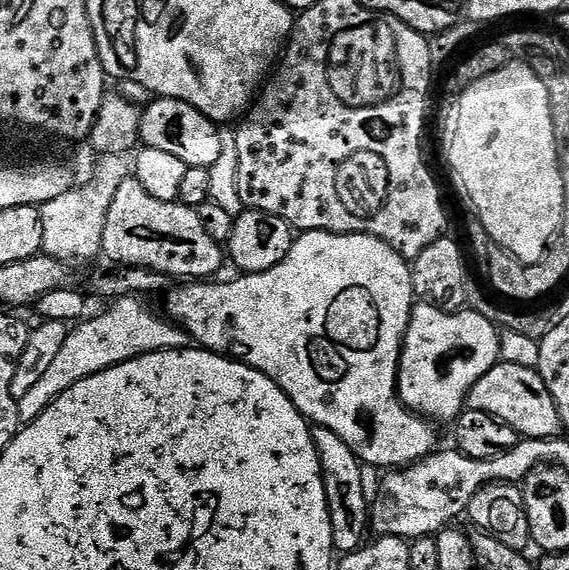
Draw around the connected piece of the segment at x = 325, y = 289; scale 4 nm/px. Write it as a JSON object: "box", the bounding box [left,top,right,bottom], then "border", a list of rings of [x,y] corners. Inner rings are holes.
{"box":[164,232,439,470],"border":[[[301,232],[296,237],[291,246],[291,250],[287,250],[287,258],[283,258],[283,262],[279,262],[279,266],[271,266],[271,270],[263,270],[262,272],[250,272],[248,274],[238,275],[238,280],[229,280],[226,284],[213,284],[217,282],[185,282],[182,288],[174,287],[172,291],[164,297],[165,308],[168,319],[172,320],[174,324],[185,329],[189,333],[190,341],[194,345],[200,346],[207,352],[215,352],[219,356],[228,356],[234,360],[239,360],[241,363],[251,366],[255,370],[259,370],[263,374],[267,374],[267,378],[271,378],[271,382],[275,382],[283,390],[283,394],[287,394],[287,398],[291,398],[291,402],[300,412],[305,416],[306,420],[312,422],[318,428],[326,428],[335,434],[339,434],[339,438],[343,438],[343,442],[347,442],[347,446],[351,446],[351,450],[361,461],[362,465],[369,466],[374,464],[377,468],[385,468],[384,470],[400,470],[408,465],[414,464],[417,460],[422,460],[424,456],[429,456],[431,453],[438,451],[439,444],[437,444],[437,432],[432,423],[426,420],[424,416],[418,416],[415,412],[410,412],[401,402],[400,396],[397,395],[397,367],[401,361],[401,343],[405,337],[405,331],[409,325],[409,319],[413,313],[413,306],[415,297],[413,295],[413,270],[410,261],[402,258],[394,248],[387,242],[383,242],[374,236],[367,234],[359,234],[358,232]]]}

